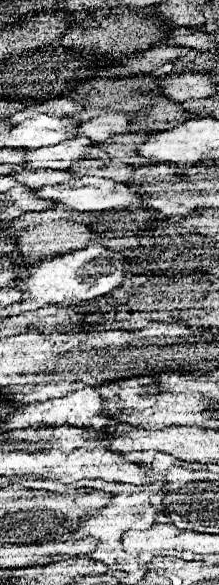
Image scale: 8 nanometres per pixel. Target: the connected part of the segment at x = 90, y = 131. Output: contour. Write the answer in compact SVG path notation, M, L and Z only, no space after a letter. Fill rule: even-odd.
M116 112L102 114L102 116L96 116L92 120L80 122L76 128L76 136L86 136L94 144L102 144L112 134L126 132L128 124L130 124L130 114L116 114Z

